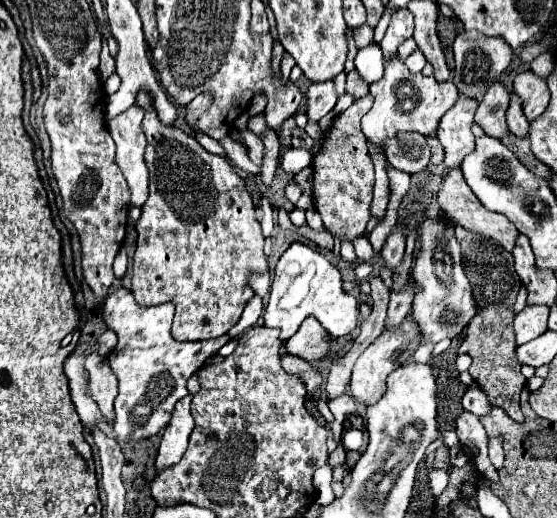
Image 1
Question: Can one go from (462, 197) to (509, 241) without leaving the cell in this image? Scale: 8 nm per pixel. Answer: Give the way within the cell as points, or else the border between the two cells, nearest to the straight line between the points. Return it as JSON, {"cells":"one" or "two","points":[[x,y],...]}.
{"cells":"one","points":[[477,222]]}

